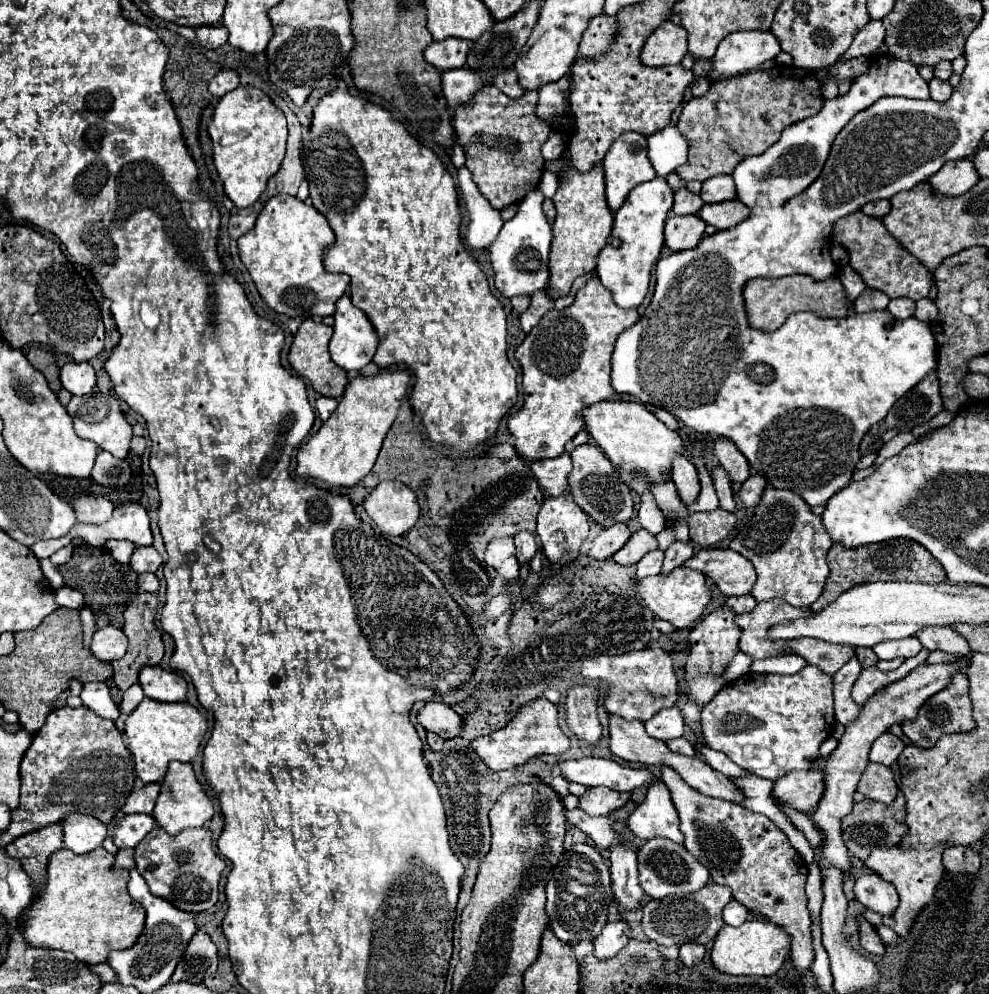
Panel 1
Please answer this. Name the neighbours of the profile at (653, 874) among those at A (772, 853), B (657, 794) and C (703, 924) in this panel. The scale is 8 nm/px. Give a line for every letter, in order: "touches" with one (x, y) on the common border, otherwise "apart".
A: touches (698, 860)
B: touches (663, 836)
C: touches (680, 894)

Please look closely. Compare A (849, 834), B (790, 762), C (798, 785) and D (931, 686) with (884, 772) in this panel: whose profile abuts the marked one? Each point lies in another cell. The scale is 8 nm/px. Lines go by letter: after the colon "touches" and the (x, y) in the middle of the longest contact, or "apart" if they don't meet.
A: touches (881, 801)
B: apart
C: apart
D: touches (861, 775)

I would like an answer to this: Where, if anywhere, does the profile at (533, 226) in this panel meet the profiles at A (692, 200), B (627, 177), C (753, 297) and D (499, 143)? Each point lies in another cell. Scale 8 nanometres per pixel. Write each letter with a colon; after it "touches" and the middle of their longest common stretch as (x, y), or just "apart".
A: apart
B: apart
C: apart
D: touches (525, 196)

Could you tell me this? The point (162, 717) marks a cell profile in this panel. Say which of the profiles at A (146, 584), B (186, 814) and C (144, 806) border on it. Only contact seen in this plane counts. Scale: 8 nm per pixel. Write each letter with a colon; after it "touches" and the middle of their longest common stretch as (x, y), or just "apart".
A: apart
B: touches (169, 763)
C: touches (152, 782)

